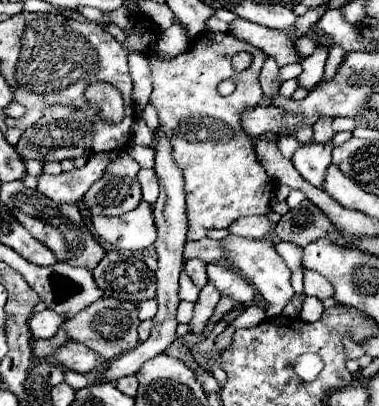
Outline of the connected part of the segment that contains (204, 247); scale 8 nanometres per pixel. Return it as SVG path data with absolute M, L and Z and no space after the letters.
M202 238L202 240L188 240L184 244L184 258L198 258L206 264L210 262L220 262L224 258L224 250L220 248L218 240L210 240L210 238Z

